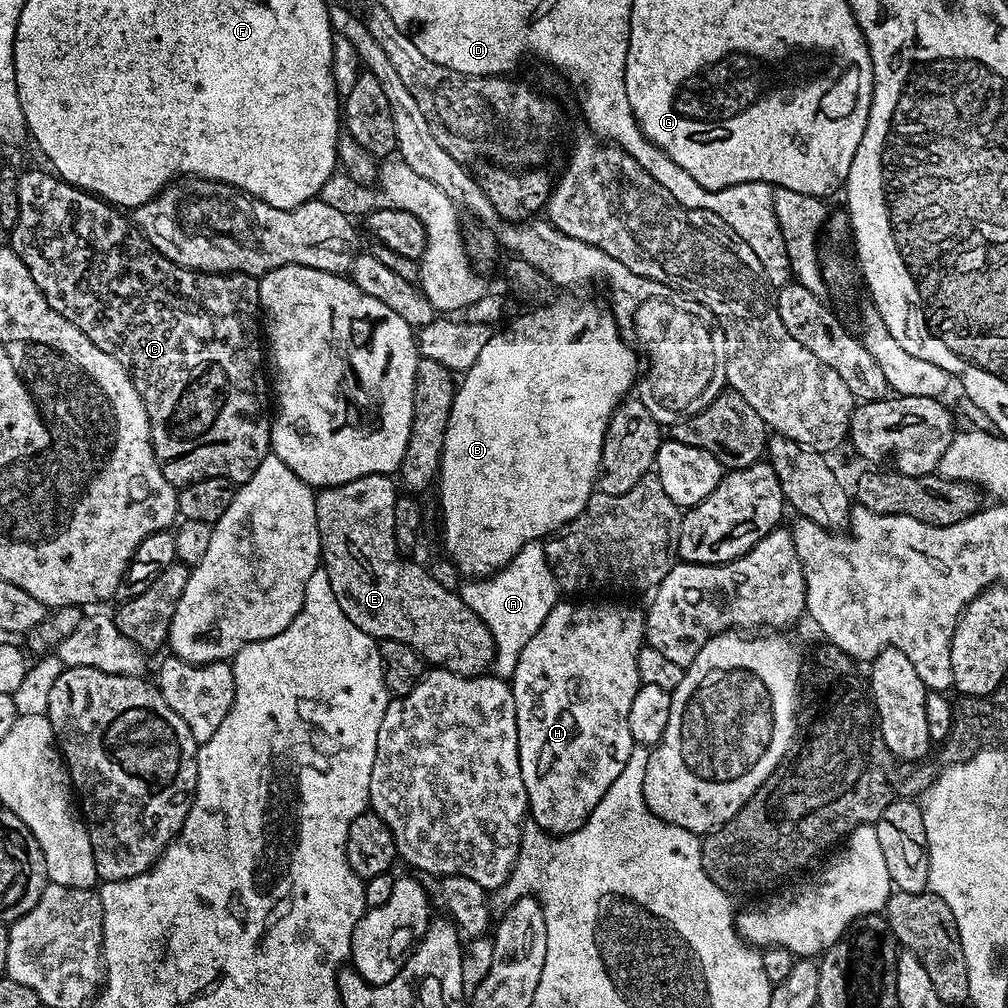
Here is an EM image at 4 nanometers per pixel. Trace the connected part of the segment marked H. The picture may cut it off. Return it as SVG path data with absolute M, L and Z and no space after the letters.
M558 602L546 614L546 622L538 626L538 634L522 646L518 666L511 678L512 693L514 694L514 706L516 707L516 721L518 722L518 754L520 755L520 773L522 782L526 786L528 795L528 810L533 823L540 829L553 836L567 836L568 833L578 830L590 818L594 806L602 802L602 794L610 790L614 778L622 774L622 766L630 762L630 754L634 747L630 738L630 702L634 702L634 694L640 689L638 678L638 658L641 648L645 647L644 638L644 617L645 613L628 604L564 604Z

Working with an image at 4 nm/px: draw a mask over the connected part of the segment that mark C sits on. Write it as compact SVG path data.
M51 171L20 172L17 179L18 218L17 224L10 231L10 246L22 258L26 270L30 270L30 278L42 290L46 302L62 318L74 322L90 342L98 346L98 350L106 350L112 354L123 368L132 375L134 386L146 406L146 414L150 422L152 435L152 449L156 455L158 466L166 479L174 485L183 486L190 482L198 482L202 478L221 476L239 486L244 484L258 470L262 458L270 455L272 443L273 413L268 412L268 384L264 381L266 372L266 352L262 347L262 313L260 310L260 282L257 277L247 276L241 272L201 272L194 268L183 268L175 264L170 258L164 257L156 251L143 233L129 219L122 214L121 209L101 200L91 192L84 192L61 180Z

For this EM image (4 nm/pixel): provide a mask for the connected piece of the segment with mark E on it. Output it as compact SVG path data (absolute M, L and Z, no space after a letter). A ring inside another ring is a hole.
M370 474L362 478L354 478L354 482L346 482L342 486L334 486L333 488L321 488L316 492L316 517L318 518L318 534L320 535L320 559L322 567L328 571L330 586L334 590L334 598L338 598L338 606L342 606L342 614L346 614L346 618L350 618L350 622L354 622L354 626L358 626L358 630L370 634L373 640L377 642L381 640L406 642L406 646L413 648L424 659L425 665L445 668L447 672L453 672L459 676L485 675L491 669L492 659L496 653L496 643L490 634L490 630L486 630L482 618L478 618L478 614L474 614L474 610L470 610L470 606L466 606L466 602L460 597L459 591L452 589L451 592L446 585L439 584L422 565L411 564L410 561L412 560L408 558L402 559L402 556L395 548L394 540L394 506L397 497L397 481L391 475L383 476L382 474Z

